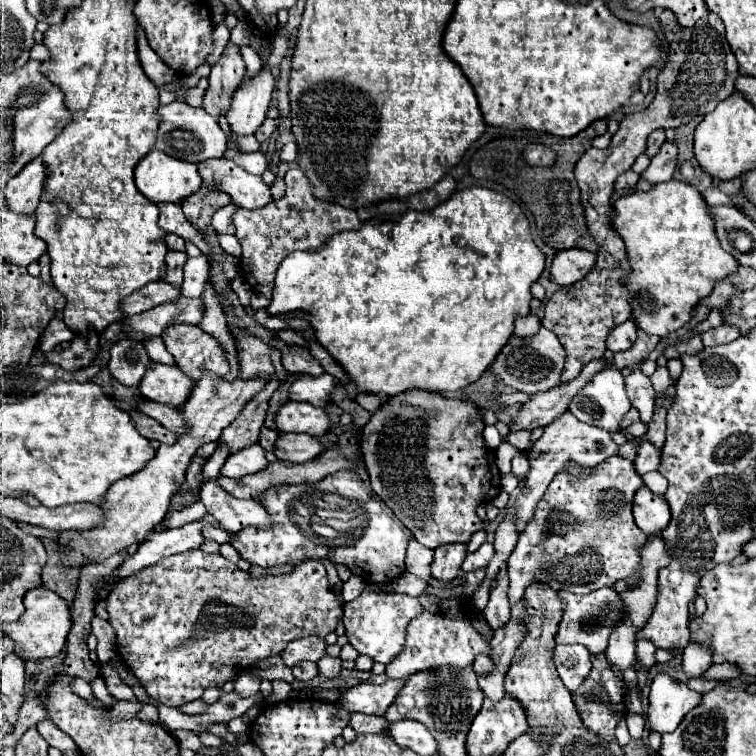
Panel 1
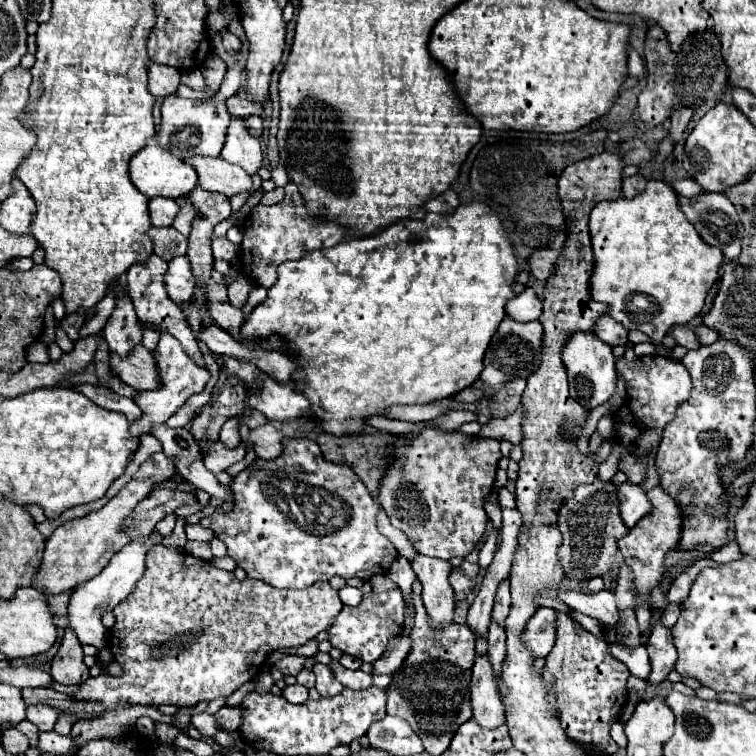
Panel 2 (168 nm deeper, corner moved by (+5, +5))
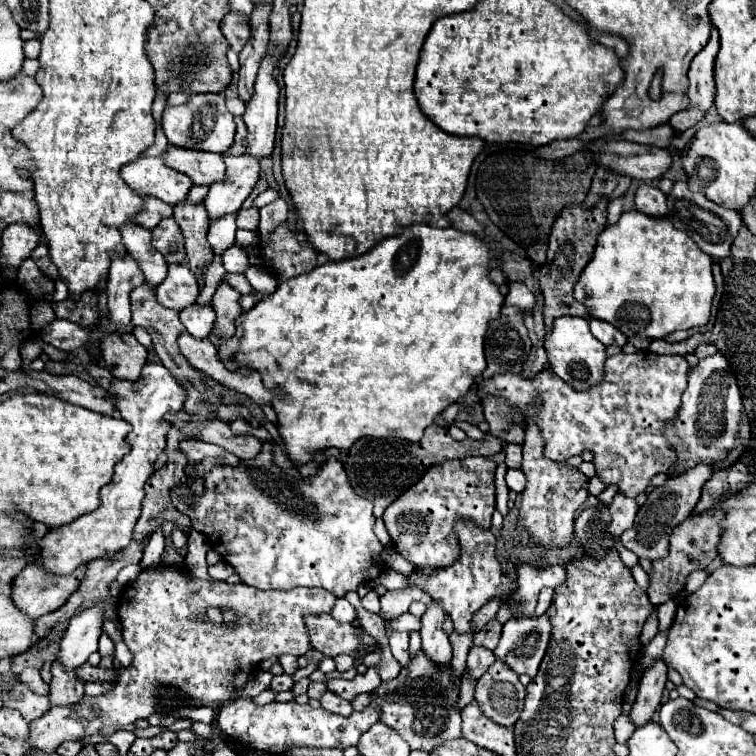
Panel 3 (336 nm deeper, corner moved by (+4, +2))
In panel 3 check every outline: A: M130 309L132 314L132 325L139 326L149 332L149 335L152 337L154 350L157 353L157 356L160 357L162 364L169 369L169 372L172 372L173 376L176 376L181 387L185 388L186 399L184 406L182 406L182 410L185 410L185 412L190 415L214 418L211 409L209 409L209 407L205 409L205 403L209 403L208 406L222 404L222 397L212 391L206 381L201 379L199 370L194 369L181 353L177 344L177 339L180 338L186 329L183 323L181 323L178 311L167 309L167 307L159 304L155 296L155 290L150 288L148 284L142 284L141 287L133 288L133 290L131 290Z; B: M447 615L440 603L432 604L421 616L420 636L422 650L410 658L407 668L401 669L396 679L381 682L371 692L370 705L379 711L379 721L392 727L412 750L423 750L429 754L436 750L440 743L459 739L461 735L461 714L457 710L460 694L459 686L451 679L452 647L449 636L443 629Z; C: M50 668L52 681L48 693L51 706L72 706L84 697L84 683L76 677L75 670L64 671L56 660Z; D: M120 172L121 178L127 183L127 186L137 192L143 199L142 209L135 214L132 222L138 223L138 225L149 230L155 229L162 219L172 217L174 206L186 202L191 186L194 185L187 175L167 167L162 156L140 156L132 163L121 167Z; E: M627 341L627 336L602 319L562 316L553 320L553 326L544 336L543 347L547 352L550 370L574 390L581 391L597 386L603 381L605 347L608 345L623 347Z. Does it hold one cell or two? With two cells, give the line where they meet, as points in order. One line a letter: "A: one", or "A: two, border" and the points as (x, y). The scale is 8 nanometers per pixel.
A: one
B: two, border (422, 649), (422, 652), (437, 666), (449, 666)
C: one
D: two, border (142, 197), (148, 194), (173, 206)
E: two, border (589, 319), (590, 332), (602, 344), (606, 345)

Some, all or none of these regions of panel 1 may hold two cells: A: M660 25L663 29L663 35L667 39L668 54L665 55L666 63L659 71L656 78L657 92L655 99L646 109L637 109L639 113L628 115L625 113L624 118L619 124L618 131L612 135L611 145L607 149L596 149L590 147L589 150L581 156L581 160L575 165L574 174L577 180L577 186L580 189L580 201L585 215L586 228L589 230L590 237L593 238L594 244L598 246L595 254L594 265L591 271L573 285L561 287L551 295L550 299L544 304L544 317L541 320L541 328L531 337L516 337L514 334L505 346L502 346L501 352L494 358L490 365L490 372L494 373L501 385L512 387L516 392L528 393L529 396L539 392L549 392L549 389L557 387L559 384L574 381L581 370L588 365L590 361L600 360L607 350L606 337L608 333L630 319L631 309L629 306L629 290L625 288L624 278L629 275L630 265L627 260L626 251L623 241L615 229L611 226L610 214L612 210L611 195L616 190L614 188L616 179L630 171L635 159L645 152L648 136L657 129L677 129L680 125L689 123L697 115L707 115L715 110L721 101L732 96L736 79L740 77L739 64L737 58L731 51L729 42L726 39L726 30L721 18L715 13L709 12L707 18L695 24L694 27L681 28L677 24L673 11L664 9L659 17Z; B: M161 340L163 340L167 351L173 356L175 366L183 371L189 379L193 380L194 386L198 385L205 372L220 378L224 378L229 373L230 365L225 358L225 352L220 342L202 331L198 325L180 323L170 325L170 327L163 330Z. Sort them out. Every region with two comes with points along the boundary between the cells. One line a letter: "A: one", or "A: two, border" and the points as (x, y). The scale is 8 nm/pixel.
A: two, border (542, 326), (545, 326), (558, 339), (564, 351), (564, 364), (560, 373), (560, 383)
B: one

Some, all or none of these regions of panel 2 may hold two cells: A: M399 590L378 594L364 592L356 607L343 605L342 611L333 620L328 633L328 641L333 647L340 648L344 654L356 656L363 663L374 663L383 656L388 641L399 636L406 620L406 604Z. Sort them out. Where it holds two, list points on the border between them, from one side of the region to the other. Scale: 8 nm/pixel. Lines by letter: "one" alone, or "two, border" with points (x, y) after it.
A: one

